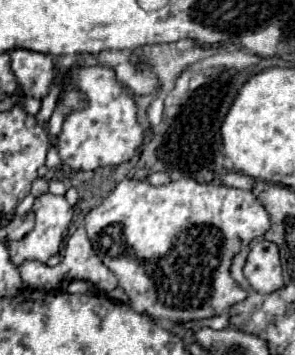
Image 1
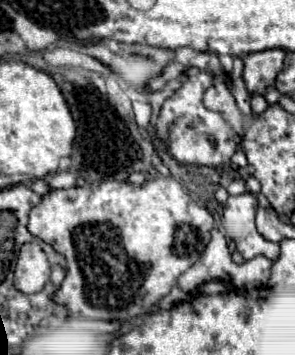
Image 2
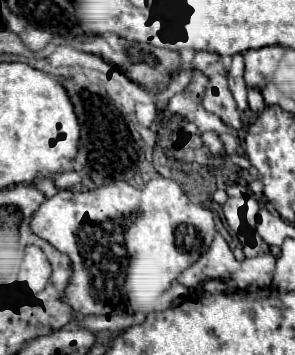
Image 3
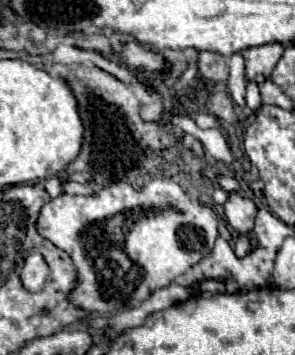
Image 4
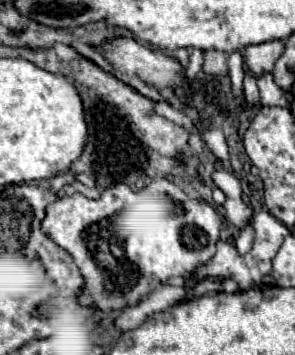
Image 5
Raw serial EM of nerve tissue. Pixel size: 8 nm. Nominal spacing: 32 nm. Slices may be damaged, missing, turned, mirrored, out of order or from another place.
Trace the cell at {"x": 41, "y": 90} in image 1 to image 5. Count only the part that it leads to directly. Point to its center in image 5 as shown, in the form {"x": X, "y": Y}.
{"x": 260, "y": 59}

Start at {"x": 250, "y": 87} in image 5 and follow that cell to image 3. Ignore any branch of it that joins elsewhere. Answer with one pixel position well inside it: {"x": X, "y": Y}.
{"x": 256, "y": 104}

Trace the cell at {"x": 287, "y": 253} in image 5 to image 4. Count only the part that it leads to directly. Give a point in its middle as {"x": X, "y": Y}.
{"x": 294, "y": 265}

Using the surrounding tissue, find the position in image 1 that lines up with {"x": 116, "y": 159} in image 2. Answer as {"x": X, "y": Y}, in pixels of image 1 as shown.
{"x": 177, "y": 159}

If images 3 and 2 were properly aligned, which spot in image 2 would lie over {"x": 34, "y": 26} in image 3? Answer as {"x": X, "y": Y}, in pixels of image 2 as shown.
{"x": 37, "y": 23}

